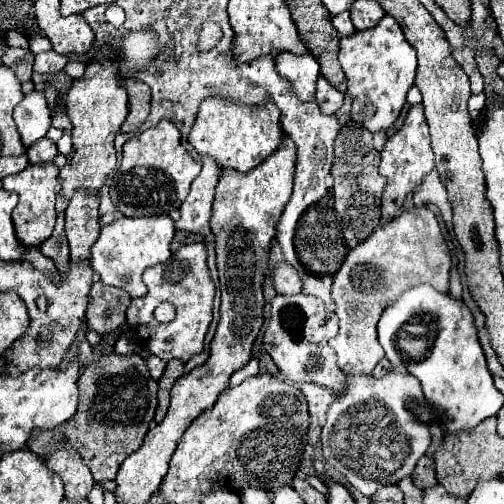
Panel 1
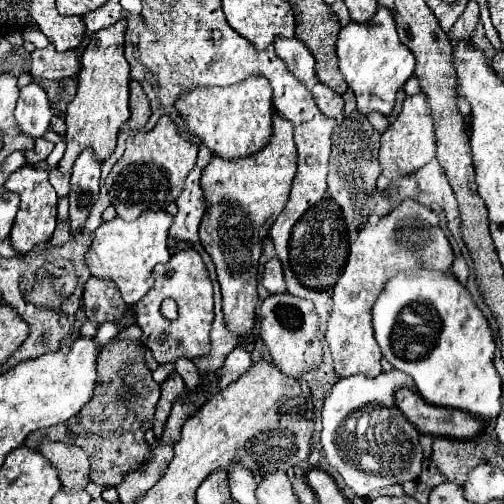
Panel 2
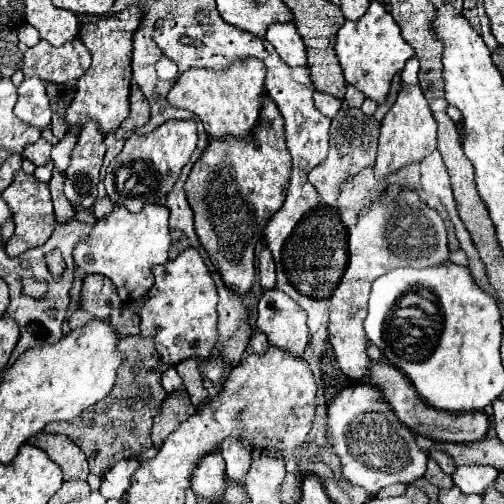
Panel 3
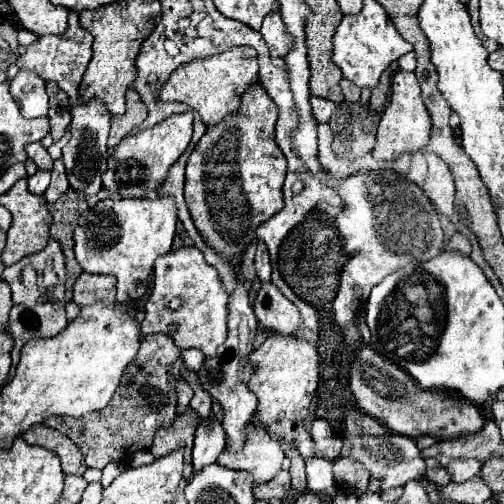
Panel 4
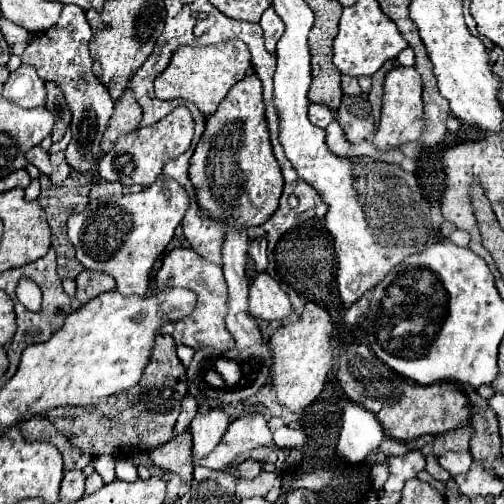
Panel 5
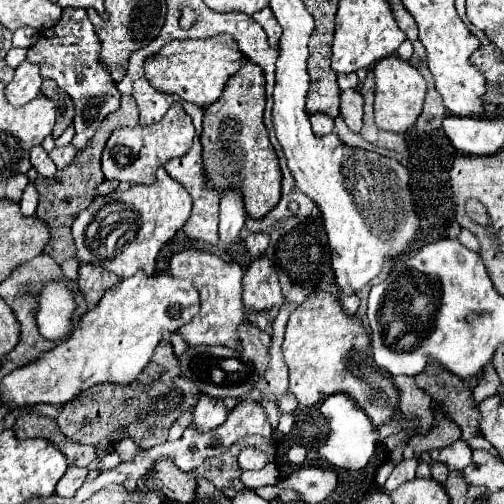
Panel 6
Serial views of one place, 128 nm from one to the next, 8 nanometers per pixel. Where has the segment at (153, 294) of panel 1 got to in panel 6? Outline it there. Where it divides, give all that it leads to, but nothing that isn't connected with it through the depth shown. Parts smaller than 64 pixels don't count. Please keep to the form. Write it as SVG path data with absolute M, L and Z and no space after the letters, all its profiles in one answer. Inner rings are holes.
M182 250L170 258L168 274L174 278L186 278L200 292L200 312L192 318L190 324L184 324L176 332L186 340L188 346L228 346L232 350L240 350L240 342L236 340L236 328L246 320L246 310L242 306L242 268L232 262L224 262L222 258L200 252L200 250Z

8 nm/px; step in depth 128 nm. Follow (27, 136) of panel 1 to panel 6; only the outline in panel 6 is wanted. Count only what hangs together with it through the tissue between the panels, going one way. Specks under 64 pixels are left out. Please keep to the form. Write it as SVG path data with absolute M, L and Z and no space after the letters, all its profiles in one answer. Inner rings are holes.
M22 62L18 68L16 68L16 74L12 78L12 82L6 86L4 94L6 94L6 100L12 104L12 106L22 106L22 104L28 104L30 100L34 100L36 96L40 96L40 84L42 84L42 76L40 76L40 70L30 64L30 62Z

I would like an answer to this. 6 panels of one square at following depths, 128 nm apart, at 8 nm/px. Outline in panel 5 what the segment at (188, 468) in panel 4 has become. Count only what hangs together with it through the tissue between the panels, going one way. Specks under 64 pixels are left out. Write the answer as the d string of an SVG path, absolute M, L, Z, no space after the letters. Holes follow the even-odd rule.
M186 430L180 436L174 436L172 440L168 440L166 444L160 444L158 448L150 450L150 460L160 466L166 468L174 474L178 474L182 478L180 484L180 496L188 492L190 482L192 482L192 436L190 430Z

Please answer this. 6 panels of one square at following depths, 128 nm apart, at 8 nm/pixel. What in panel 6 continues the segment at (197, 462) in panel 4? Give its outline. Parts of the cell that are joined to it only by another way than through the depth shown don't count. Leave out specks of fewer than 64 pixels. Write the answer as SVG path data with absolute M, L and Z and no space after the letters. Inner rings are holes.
M202 394L198 404L194 406L192 424L194 424L196 430L210 432L210 430L218 428L220 424L224 424L226 416L228 416L228 410L226 410L222 400L216 400L216 398L210 398L210 396Z

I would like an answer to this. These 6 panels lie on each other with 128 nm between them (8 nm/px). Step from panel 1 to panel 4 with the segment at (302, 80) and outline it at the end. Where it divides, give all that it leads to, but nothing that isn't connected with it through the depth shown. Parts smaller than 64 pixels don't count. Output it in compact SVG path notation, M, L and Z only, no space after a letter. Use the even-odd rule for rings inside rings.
M280 12L268 14L268 18L264 18L264 24L262 24L260 32L262 32L262 36L264 36L264 40L270 48L272 58L284 58L290 52L292 36L288 34Z

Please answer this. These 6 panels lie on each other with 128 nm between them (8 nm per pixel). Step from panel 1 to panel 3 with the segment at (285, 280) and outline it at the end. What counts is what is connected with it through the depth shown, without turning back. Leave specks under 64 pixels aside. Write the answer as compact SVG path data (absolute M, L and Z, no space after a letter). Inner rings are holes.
M264 248L258 258L258 276L264 290L270 290L276 286L276 266L268 248Z

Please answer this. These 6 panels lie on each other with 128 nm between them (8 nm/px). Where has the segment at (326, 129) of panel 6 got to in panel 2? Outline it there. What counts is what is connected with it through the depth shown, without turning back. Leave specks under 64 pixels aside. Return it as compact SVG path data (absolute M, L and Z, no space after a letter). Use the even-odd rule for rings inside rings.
M318 82L314 88L312 88L312 94L314 94L314 100L318 104L318 108L330 116L330 118L336 118L342 114L344 110L344 100L340 94L336 94L332 88L328 88L326 84Z

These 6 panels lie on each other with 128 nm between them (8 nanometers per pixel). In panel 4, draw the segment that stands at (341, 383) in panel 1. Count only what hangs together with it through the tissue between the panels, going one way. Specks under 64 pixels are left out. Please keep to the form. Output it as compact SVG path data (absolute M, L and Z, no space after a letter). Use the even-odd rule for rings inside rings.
M272 282L262 284L254 300L254 314L264 330L284 336L294 336L302 324L298 308Z

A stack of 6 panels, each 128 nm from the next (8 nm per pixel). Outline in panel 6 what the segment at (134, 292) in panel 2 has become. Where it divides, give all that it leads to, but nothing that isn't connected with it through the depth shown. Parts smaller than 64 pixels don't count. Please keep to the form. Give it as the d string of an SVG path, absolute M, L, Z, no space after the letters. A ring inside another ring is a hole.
M158 168L156 182L152 186L130 186L126 192L116 190L106 196L96 196L92 204L76 216L72 224L72 238L78 248L76 260L80 264L98 264L120 278L128 278L138 270L154 266L156 254L184 226L184 222L190 218L190 210L192 198L188 196L186 188L180 188L180 184L172 180L168 172L164 172L164 168Z

